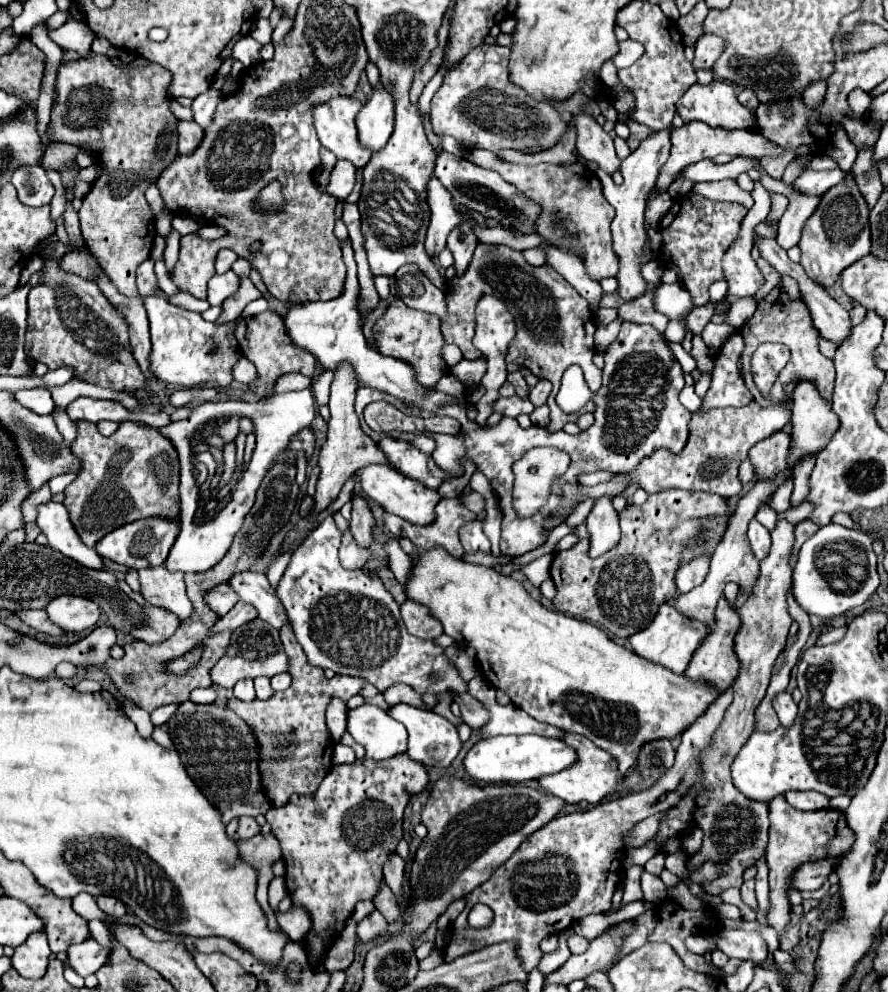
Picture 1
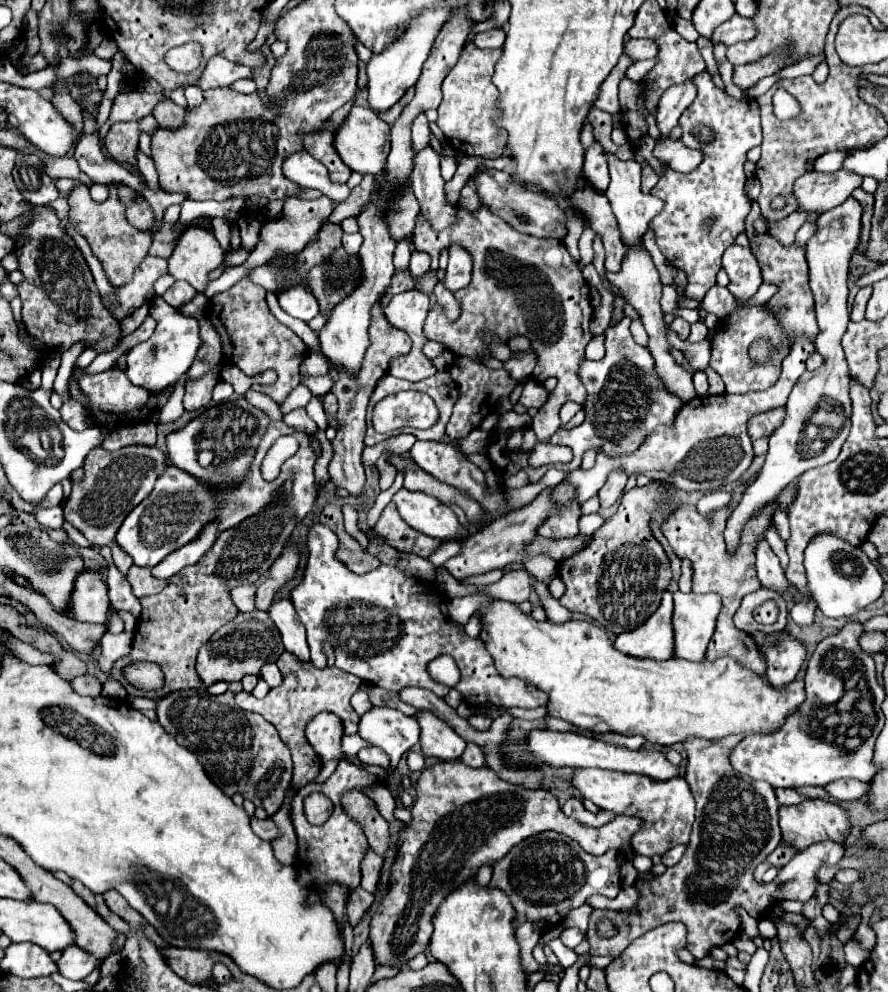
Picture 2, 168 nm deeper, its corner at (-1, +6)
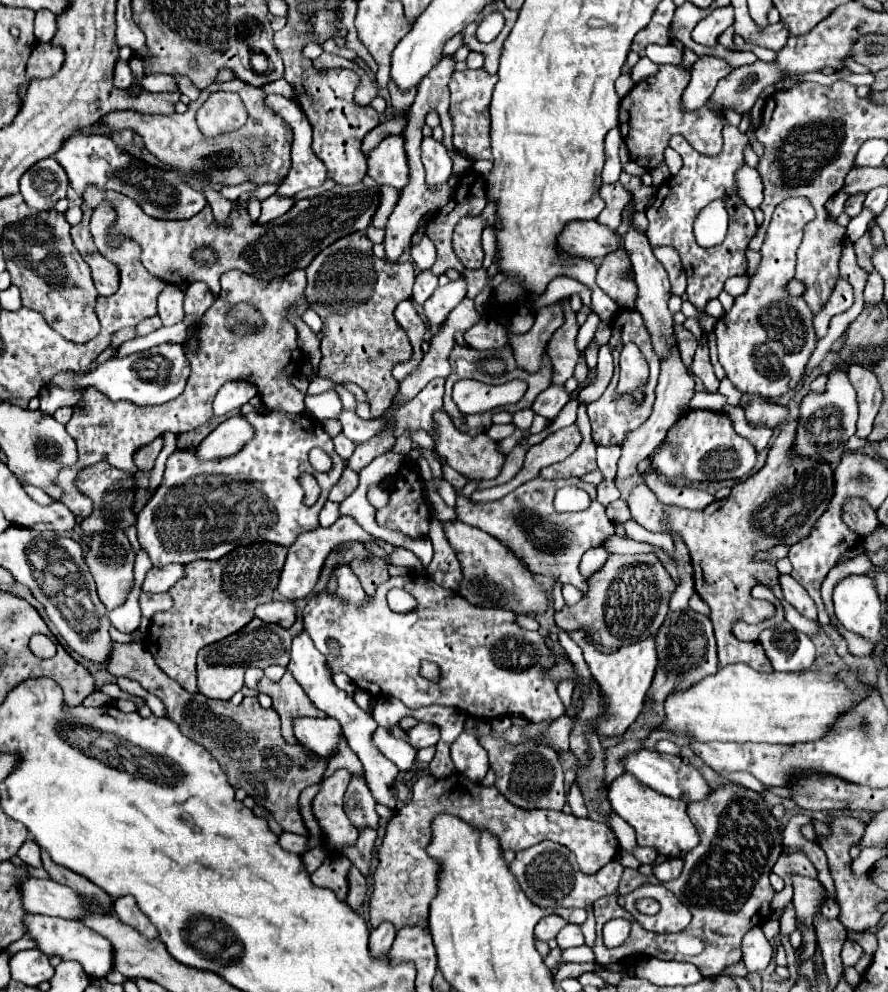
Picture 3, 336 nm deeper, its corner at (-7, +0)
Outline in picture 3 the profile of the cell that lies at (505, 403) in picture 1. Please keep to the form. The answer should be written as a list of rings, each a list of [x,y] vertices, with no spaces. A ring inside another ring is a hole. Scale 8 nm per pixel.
[[[550,385],[546,391],[542,391],[538,395],[538,399],[534,401],[532,409],[546,417],[546,419],[556,419],[558,413],[562,411],[562,407],[570,401],[570,393],[566,391],[564,385]]]

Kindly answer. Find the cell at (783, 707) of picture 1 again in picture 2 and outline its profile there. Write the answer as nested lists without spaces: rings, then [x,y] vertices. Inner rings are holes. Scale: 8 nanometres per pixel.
[[[786,635],[778,645],[768,645],[766,651],[768,683],[778,691],[790,685],[790,681],[796,679],[796,673],[802,667],[804,657],[806,657],[806,649],[792,635]]]

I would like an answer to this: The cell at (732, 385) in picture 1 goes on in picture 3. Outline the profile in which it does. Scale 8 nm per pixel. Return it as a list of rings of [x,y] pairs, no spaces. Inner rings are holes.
[[[804,197],[790,198],[776,207],[766,232],[764,245],[762,245],[762,263],[758,267],[758,273],[754,277],[750,277],[748,293],[744,293],[742,297],[736,297],[732,309],[728,313],[724,313],[724,317],[718,319],[714,325],[718,361],[726,369],[728,379],[742,393],[778,399],[788,389],[794,389],[800,383],[802,373],[808,365],[808,359],[816,349],[818,339],[814,335],[814,325],[812,325],[814,313],[810,311],[810,307],[806,305],[806,301],[802,297],[792,297],[786,291],[788,281],[794,279],[796,249],[802,241],[802,229],[812,219],[814,219],[814,209],[810,207],[810,203]]]

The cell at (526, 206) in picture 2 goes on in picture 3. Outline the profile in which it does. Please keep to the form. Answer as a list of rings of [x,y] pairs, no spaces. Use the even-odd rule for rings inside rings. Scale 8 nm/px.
[[[572,221],[564,227],[558,243],[564,251],[574,255],[602,259],[622,247],[622,237],[598,221]]]

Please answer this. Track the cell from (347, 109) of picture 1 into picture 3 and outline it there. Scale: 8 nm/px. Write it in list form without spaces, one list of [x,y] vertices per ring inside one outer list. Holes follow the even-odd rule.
[[[390,135],[370,153],[368,175],[378,185],[390,185],[402,189],[408,183],[408,163],[404,139],[400,135]]]

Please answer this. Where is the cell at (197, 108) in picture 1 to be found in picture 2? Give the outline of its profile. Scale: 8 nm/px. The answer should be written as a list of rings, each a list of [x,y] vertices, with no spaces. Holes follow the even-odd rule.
[[[196,85],[184,89],[184,93],[186,93],[186,99],[188,99],[188,107],[198,107],[202,103],[202,99],[204,99],[204,91],[200,87],[196,87]]]

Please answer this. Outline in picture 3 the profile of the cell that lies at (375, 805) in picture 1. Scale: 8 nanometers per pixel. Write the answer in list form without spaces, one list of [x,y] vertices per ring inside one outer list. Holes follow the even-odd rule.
[[[338,769],[322,779],[320,791],[312,799],[312,811],[328,837],[328,847],[336,853],[342,853],[344,845],[356,843],[358,839],[358,829],[350,823],[342,809],[342,797],[348,783],[350,773],[346,769]]]

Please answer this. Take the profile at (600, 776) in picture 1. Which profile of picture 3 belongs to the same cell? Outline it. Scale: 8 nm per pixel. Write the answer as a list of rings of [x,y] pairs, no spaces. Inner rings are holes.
[[[620,775],[610,787],[608,787],[608,801],[612,803],[612,809],[636,831],[638,845],[642,847],[654,847],[660,855],[666,857],[684,857],[690,849],[698,845],[698,831],[694,823],[688,817],[688,803],[670,799],[634,779],[634,775]]]

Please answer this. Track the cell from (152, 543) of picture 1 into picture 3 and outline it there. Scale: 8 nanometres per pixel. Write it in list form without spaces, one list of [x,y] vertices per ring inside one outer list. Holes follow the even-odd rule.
[[[268,411],[268,413],[248,413],[244,419],[254,427],[254,437],[238,455],[226,457],[226,459],[212,459],[212,461],[202,461],[194,455],[194,451],[182,451],[176,449],[168,461],[166,461],[166,471],[162,485],[158,491],[150,497],[150,501],[144,505],[144,509],[138,513],[138,539],[140,545],[148,551],[152,565],[162,567],[170,563],[192,563],[196,559],[210,559],[216,561],[230,553],[236,547],[242,547],[242,543],[278,543],[282,547],[290,547],[296,537],[304,531],[312,531],[318,527],[318,513],[322,511],[330,489],[334,483],[338,483],[346,461],[334,451],[332,437],[324,431],[322,423],[314,419],[308,411],[302,415],[290,415],[286,411]],[[312,447],[324,449],[332,461],[334,467],[330,473],[318,473],[310,461],[308,461],[308,451]],[[310,473],[316,477],[322,493],[320,499],[312,505],[306,507],[302,503],[304,491],[300,487],[300,475]]]

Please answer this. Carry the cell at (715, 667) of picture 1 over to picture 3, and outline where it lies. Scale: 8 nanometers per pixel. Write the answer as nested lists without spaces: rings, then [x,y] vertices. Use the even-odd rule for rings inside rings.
[[[798,419],[790,421],[782,427],[780,435],[774,439],[770,451],[768,451],[768,459],[766,465],[746,477],[740,479],[734,487],[730,497],[714,501],[712,505],[708,505],[702,511],[692,511],[692,509],[684,509],[684,507],[676,507],[676,505],[664,505],[656,499],[656,495],[646,487],[646,485],[636,485],[632,487],[630,495],[628,495],[628,507],[632,511],[632,519],[642,525],[648,531],[678,531],[684,539],[684,543],[690,549],[690,557],[692,557],[692,567],[694,567],[694,583],[696,583],[696,593],[704,599],[704,603],[708,603],[708,607],[712,609],[710,619],[714,623],[714,635],[716,635],[716,643],[718,643],[718,659],[720,659],[720,667],[724,665],[732,665],[732,663],[746,663],[750,667],[754,667],[756,671],[764,671],[764,673],[772,673],[772,665],[766,659],[762,645],[760,643],[742,643],[732,635],[732,625],[736,621],[746,621],[746,623],[760,623],[764,619],[768,619],[770,615],[774,615],[774,605],[770,605],[768,601],[756,601],[750,597],[750,591],[756,583],[774,583],[776,581],[776,567],[770,563],[754,563],[754,555],[758,551],[766,551],[778,543],[798,543],[802,541],[806,535],[810,535],[814,521],[818,521],[822,517],[822,511],[826,511],[826,507],[830,505],[830,495],[834,493],[834,469],[828,463],[814,463],[814,459],[790,459],[790,447],[794,447],[794,431],[798,427]],[[662,519],[668,519],[668,527],[662,525]]]

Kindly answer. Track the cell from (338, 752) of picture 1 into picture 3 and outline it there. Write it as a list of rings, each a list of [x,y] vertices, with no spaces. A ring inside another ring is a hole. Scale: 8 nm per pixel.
[[[378,727],[372,739],[374,739],[376,747],[378,747],[390,761],[394,761],[400,771],[408,771],[408,769],[414,765],[416,749],[410,749],[410,747],[406,745],[406,741],[392,737],[392,735],[388,733],[388,729]]]

